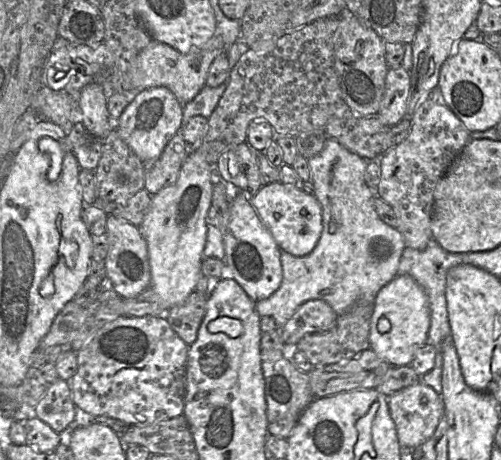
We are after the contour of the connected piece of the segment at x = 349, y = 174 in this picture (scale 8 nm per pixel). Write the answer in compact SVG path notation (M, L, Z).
M327 138L322 151L319 154L307 159L307 161L310 168L310 182L312 182L314 187L313 195L316 197L322 208L322 232L315 248L306 256L296 257L285 251L280 250L280 262L282 267L281 284L271 296L255 302L256 312L258 313L258 315L260 317L272 317L275 320L277 328L281 328L292 317L298 307L309 300L319 299L325 301L335 311L337 315L348 312L348 310L351 310L354 305L374 304L375 298L380 289L387 285L389 282L391 282L394 277L398 275L400 259L406 247L403 236L400 234L400 232L385 224L379 218L375 211L374 196L376 196L376 194L369 189L365 181L365 171L368 166L368 160L366 158L363 158L358 154L355 154L352 151L348 150L337 140L333 138Z

